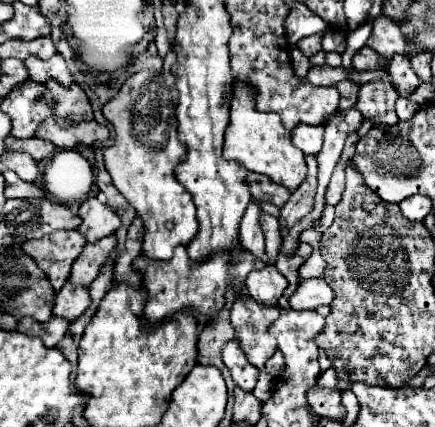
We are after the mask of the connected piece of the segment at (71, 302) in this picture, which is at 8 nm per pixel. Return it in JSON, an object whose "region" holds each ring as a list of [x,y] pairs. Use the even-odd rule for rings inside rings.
{"region":[[[65,283],[63,289],[57,293],[55,297],[57,305],[53,307],[53,313],[67,319],[67,321],[75,321],[91,303],[89,297],[89,289],[87,287],[79,287],[73,283]]]}

